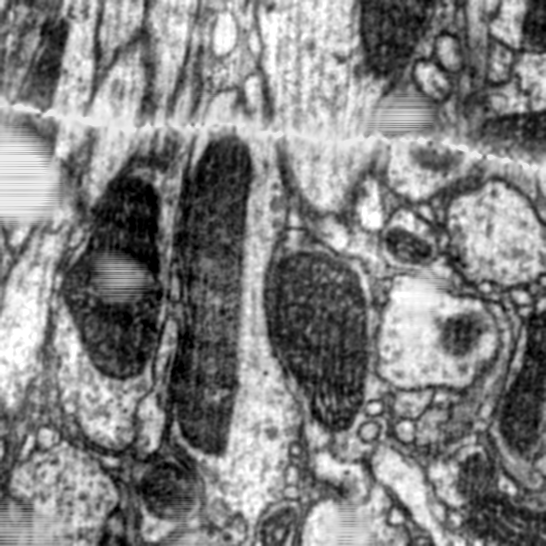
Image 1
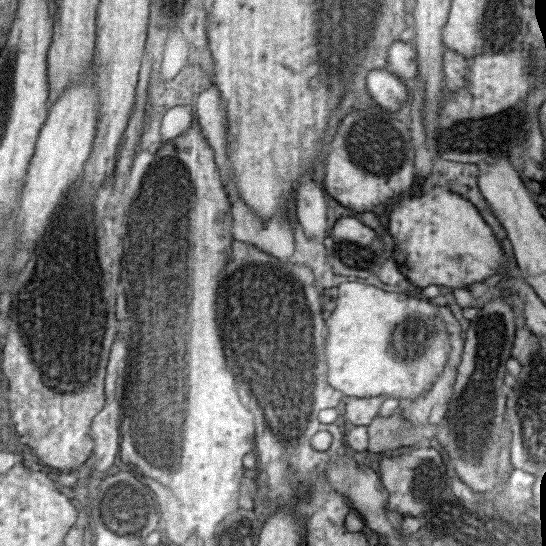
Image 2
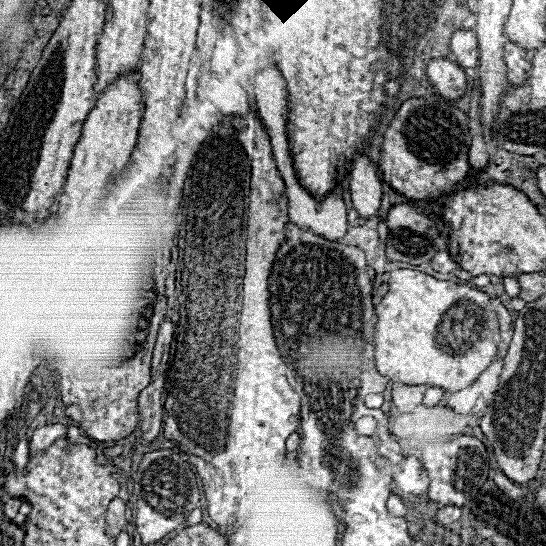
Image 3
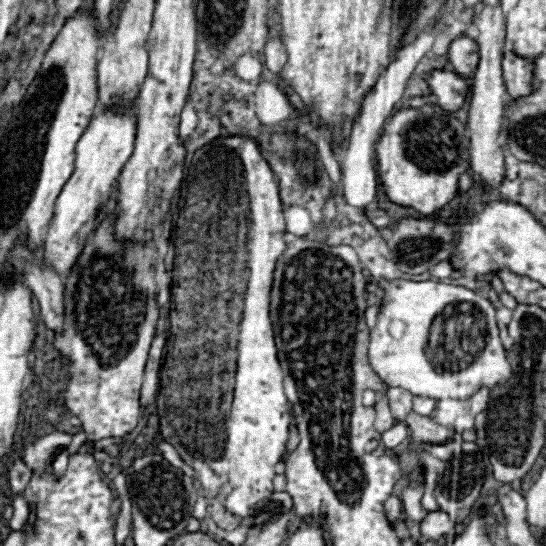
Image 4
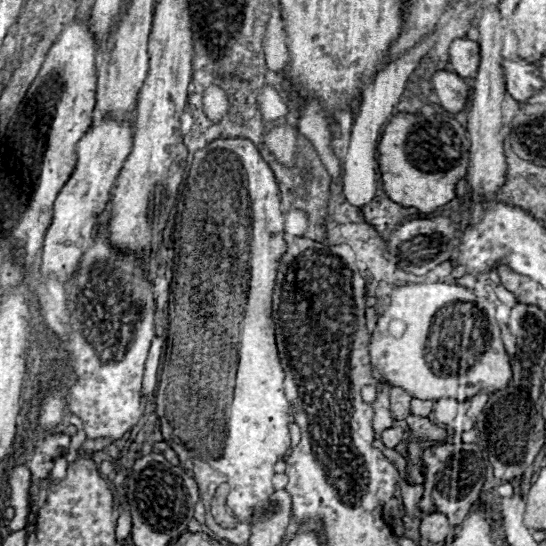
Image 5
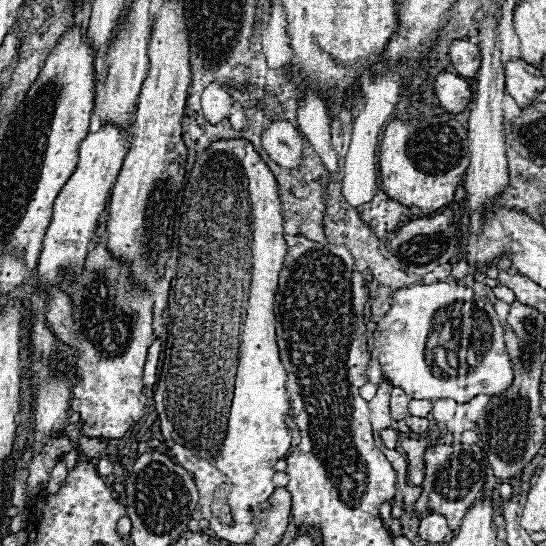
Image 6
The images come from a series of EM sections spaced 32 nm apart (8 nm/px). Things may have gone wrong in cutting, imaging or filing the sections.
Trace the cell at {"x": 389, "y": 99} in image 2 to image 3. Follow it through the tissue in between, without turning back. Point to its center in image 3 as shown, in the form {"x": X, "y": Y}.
{"x": 450, "y": 80}

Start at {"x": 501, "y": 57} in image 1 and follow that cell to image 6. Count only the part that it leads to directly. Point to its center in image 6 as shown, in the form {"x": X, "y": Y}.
{"x": 525, "y": 83}

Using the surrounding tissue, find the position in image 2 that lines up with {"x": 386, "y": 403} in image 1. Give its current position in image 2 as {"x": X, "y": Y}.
{"x": 337, "y": 411}

